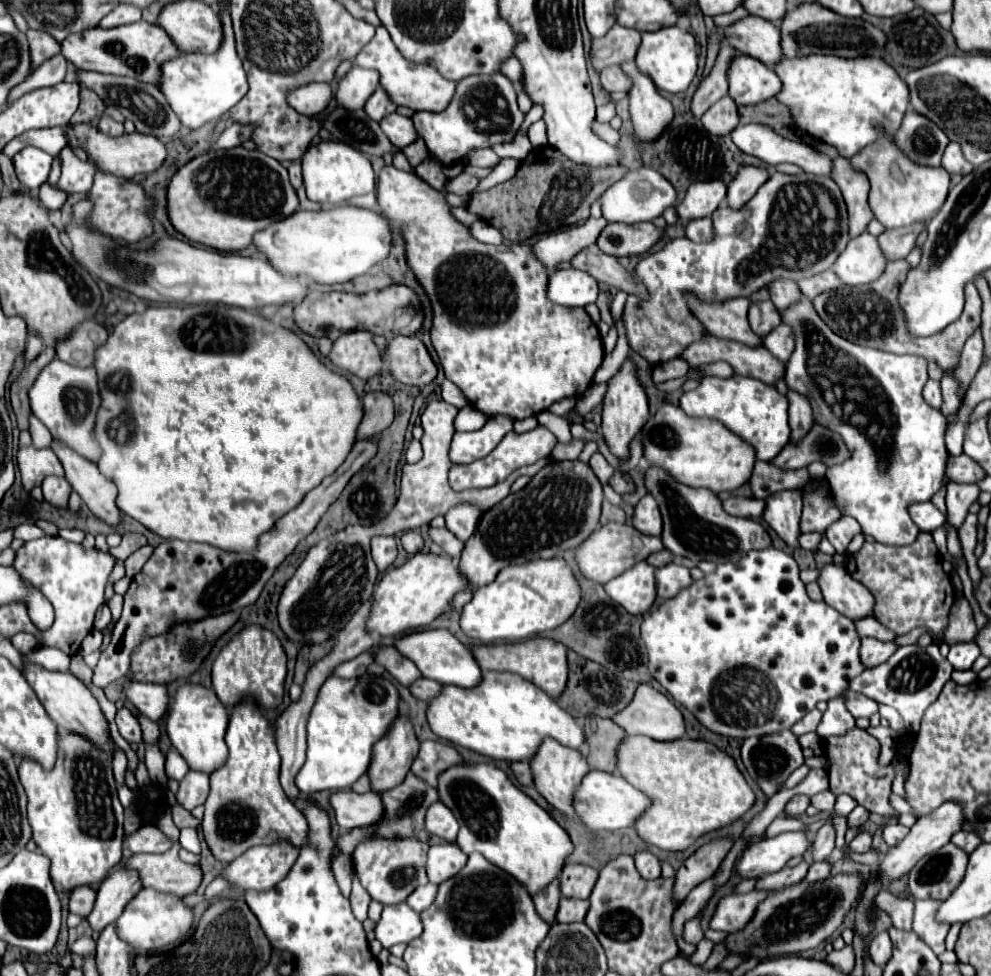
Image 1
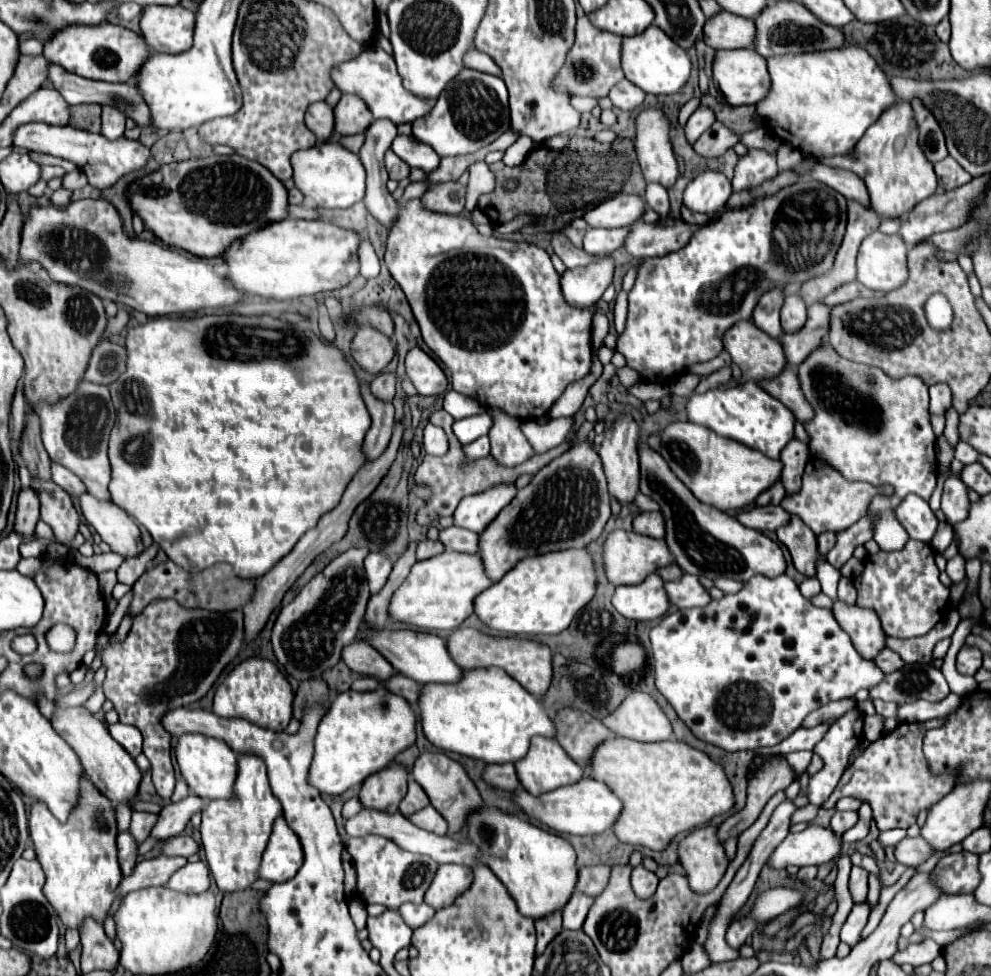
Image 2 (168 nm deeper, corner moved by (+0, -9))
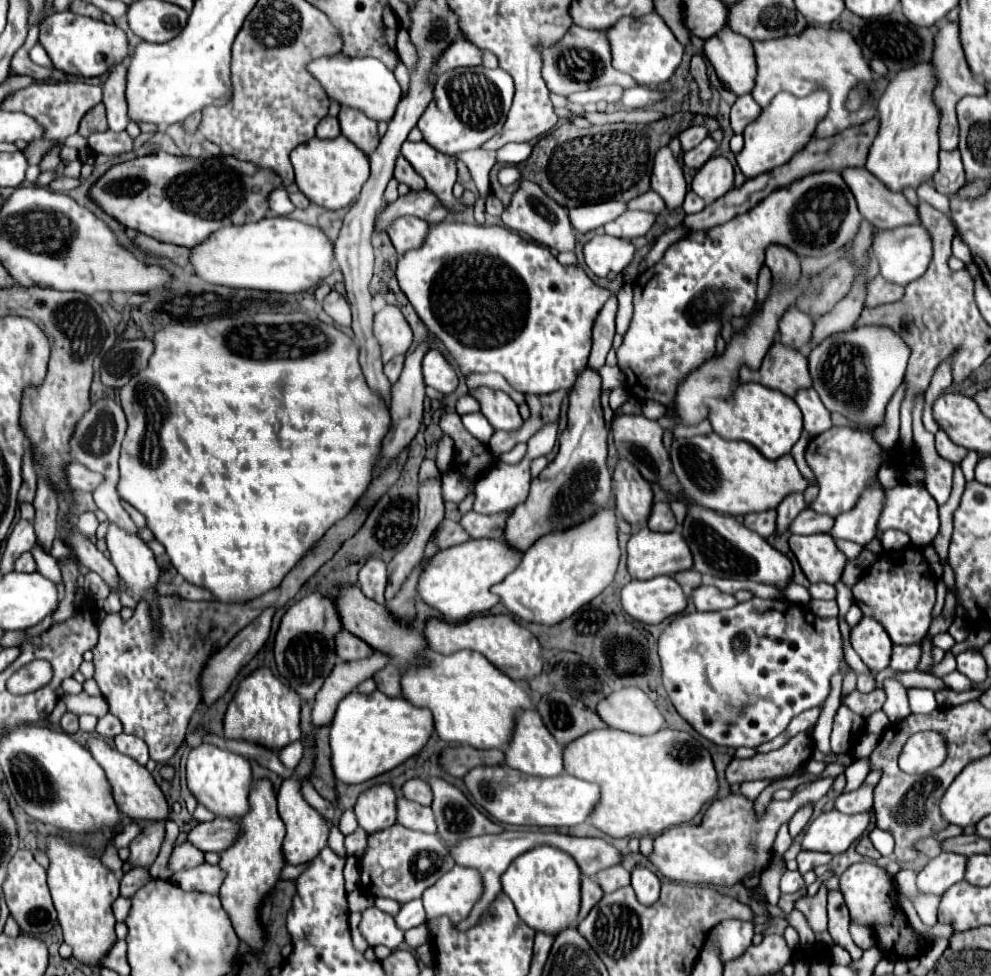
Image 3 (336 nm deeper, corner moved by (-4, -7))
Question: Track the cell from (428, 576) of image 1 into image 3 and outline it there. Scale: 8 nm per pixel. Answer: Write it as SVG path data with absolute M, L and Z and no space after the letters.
M467 541L435 553L419 573L417 595L423 603L437 609L441 617L451 623L465 621L471 615L489 611L497 605L497 597L491 595L491 585L499 583L519 565L519 553L509 551L503 541Z

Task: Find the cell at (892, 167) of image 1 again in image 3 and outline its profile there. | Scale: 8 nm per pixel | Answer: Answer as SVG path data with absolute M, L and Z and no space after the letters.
M921 63L893 75L877 103L879 131L869 147L865 169L869 169L889 191L903 191L905 187L917 189L919 185L931 181L939 169L939 117L931 91L933 67L929 63Z

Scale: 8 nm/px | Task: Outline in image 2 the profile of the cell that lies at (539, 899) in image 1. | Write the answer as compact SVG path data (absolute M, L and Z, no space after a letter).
M561 911L551 913L549 917L537 919L535 921L535 929L537 929L537 955L541 955L545 951L545 947L555 939L555 935L561 931Z

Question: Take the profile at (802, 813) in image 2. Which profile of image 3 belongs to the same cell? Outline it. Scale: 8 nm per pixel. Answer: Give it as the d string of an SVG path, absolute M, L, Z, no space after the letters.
M783 823L781 825L781 829L779 829L779 833L777 833L777 839L775 839L775 845L773 845L773 851L777 853L777 855L783 855L787 849L789 849L789 845L791 845L791 835L789 835L789 829L787 829L789 825L787 823Z

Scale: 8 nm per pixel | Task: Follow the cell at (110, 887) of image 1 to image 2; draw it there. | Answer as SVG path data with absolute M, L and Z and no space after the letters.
M159 855L155 859L143 859L137 863L135 871L131 877L125 877L119 885L119 895L127 895L129 891L151 887L151 885L165 885L173 871L181 869L187 865L185 857L169 857L169 855Z

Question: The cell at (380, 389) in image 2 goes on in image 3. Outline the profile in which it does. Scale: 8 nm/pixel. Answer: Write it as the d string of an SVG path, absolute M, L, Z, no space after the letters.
M399 355L399 357L391 359L391 361L385 365L385 375L389 377L389 381L391 381L391 383L395 383L395 381L399 379L401 371L403 371L403 355Z

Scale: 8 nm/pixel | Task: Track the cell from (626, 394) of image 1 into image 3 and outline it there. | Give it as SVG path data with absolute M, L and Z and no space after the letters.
M619 457L613 471L615 507L631 525L639 525L649 517L653 505L651 485L641 477L631 461Z

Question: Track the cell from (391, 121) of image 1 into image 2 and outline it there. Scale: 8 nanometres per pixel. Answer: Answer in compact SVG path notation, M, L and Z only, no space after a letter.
M397 135L391 149L409 165L423 169L425 173L431 173L439 167L439 155L425 143L419 143L415 137L403 137Z

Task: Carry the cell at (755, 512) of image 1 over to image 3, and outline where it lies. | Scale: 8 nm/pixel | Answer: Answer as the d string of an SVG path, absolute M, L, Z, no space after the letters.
M803 509L789 525L789 533L799 533L799 535L829 533L831 527L833 527L833 517L821 517L819 513L813 513L811 509Z

